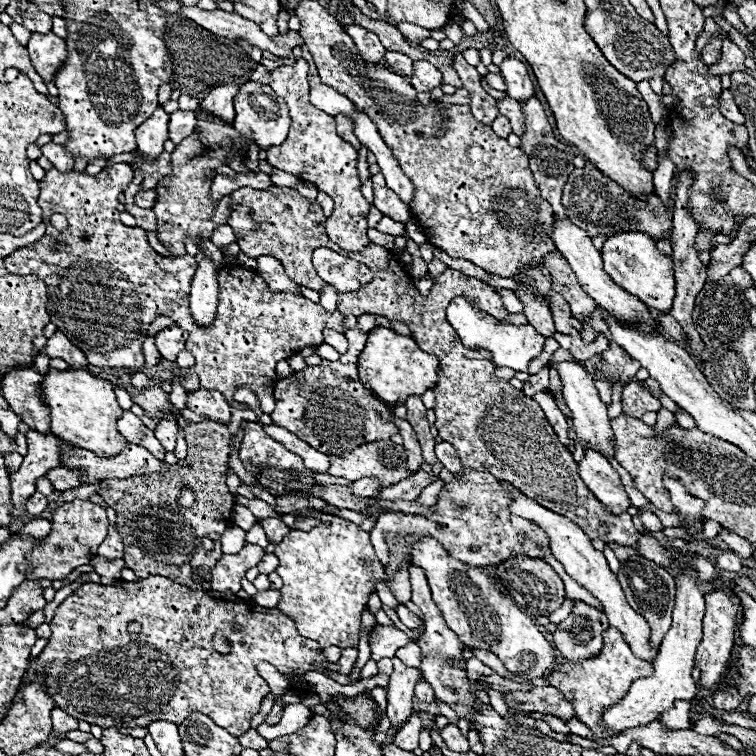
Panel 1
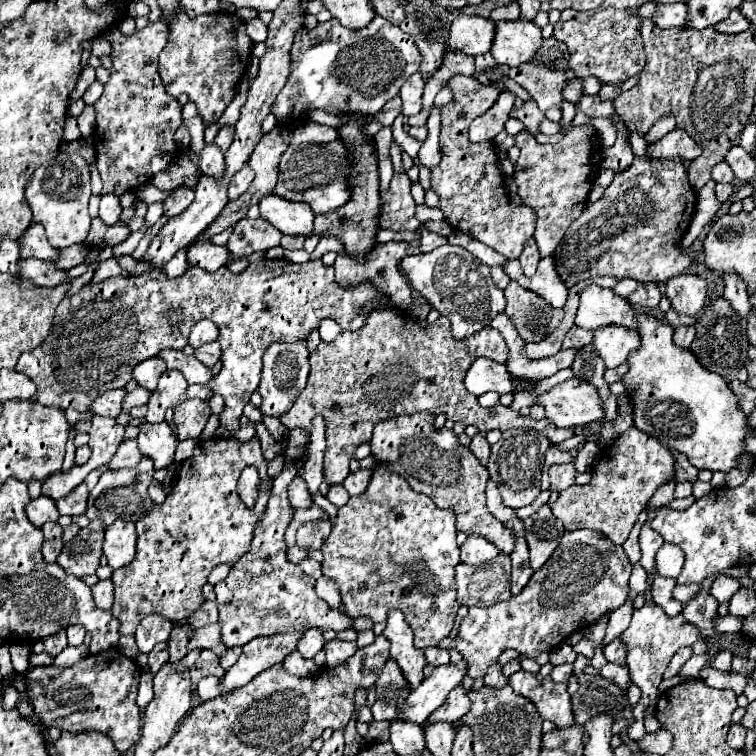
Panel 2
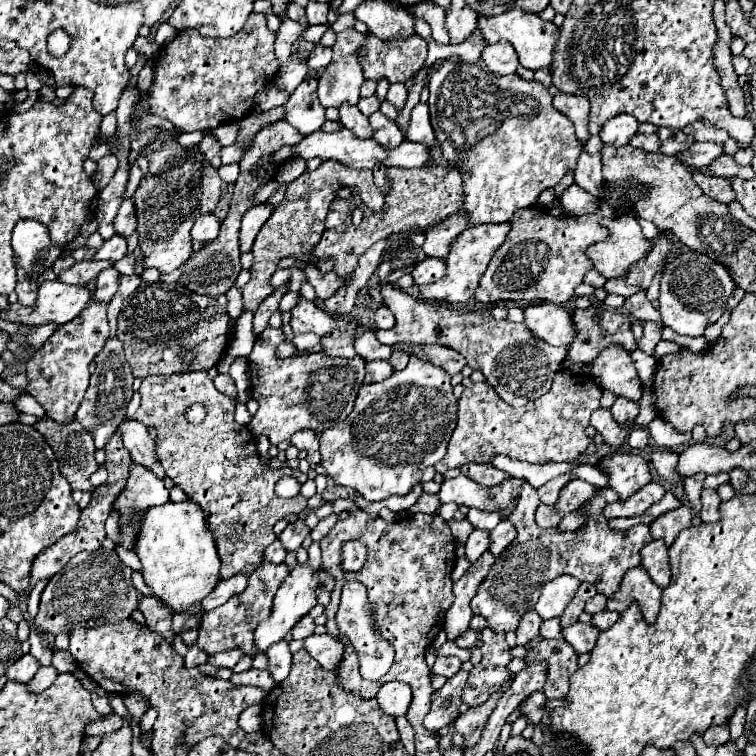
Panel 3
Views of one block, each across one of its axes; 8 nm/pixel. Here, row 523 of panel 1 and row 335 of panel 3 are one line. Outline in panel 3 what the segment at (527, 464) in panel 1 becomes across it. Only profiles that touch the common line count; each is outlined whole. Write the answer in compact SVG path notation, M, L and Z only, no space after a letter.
M590 306L588 310L580 310L576 308L572 312L572 324L576 328L576 336L572 338L572 342L568 344L568 354L564 358L562 364L592 364L592 360L596 358L596 354L600 350L604 350L606 346L610 344L620 344L624 346L628 352L632 352L634 348L638 348L634 336L632 336L632 330L630 330L630 318L626 314L620 314L620 312L610 312L606 308L600 308L600 306Z

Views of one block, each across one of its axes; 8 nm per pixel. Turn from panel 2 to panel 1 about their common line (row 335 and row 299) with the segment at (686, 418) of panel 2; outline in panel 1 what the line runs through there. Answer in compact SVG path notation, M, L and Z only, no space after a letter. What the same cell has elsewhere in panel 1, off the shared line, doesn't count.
M622 232L610 236L602 246L604 270L626 292L638 296L646 306L656 310L670 310L674 300L674 264L662 254L654 240L644 232Z

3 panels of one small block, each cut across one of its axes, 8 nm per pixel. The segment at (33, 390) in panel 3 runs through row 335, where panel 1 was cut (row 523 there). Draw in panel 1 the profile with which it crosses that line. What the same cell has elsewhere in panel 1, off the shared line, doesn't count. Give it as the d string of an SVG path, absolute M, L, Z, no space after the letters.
M74 500L74 502L62 504L52 516L52 532L46 536L44 544L30 554L34 570L26 578L28 580L40 580L40 578L62 580L74 568L88 564L92 556L96 556L96 548L106 538L106 530L108 530L108 516L100 504L92 504L86 500Z

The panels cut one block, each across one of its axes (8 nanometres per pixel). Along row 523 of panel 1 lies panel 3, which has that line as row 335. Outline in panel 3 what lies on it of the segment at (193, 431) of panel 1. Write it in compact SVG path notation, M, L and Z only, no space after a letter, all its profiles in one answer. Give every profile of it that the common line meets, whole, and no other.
M142 282L122 304L118 334L136 378L208 370L220 362L230 338L226 296L200 296L182 284Z

